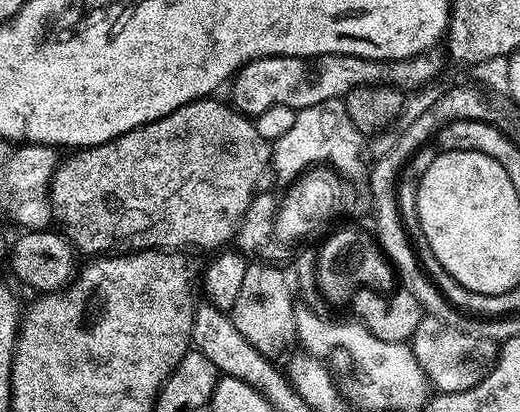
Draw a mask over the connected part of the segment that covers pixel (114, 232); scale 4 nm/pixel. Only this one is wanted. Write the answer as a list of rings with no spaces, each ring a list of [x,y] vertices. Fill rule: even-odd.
[[[217,98],[192,100],[155,122],[105,144],[74,151],[66,160],[64,157],[49,181],[49,211],[70,245],[78,253],[93,252],[89,254],[189,248],[215,250],[236,237],[237,226],[258,191],[257,183],[270,167],[271,144],[265,141],[264,134],[250,117],[225,104],[220,104]]]

